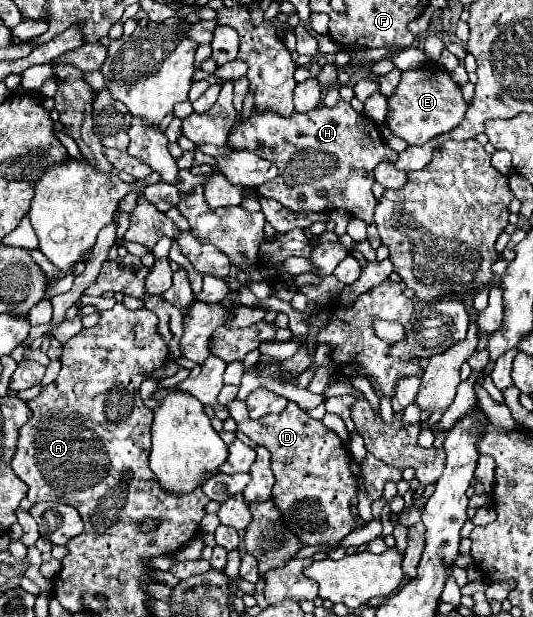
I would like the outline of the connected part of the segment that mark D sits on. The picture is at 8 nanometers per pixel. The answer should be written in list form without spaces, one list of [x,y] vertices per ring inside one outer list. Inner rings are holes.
[[[240,399],[230,401],[226,409],[240,431],[270,451],[272,473],[276,477],[272,497],[282,511],[288,529],[292,529],[304,545],[340,545],[340,541],[358,527],[358,521],[354,523],[348,509],[350,499],[356,495],[356,481],[348,471],[350,455],[338,435],[292,401],[282,413],[266,415],[258,421],[248,417],[246,403]]]

